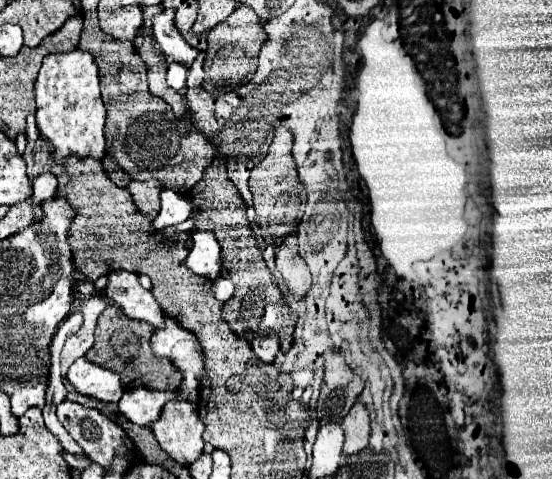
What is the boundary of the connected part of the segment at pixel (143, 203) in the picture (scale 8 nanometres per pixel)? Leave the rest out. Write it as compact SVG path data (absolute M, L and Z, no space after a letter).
M150 179L150 181L130 181L126 189L134 197L134 203L136 203L136 207L142 215L154 217L158 213L162 187L154 179Z

